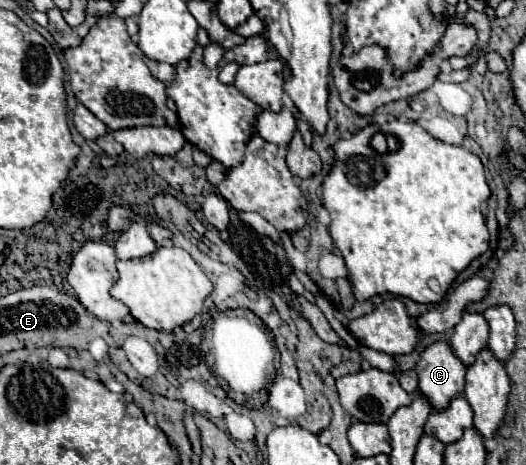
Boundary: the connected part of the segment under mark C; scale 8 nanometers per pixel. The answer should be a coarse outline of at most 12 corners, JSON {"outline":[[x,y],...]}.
{"outline":[[447,341],[421,353],[419,391],[433,409],[463,393],[467,367]]}

